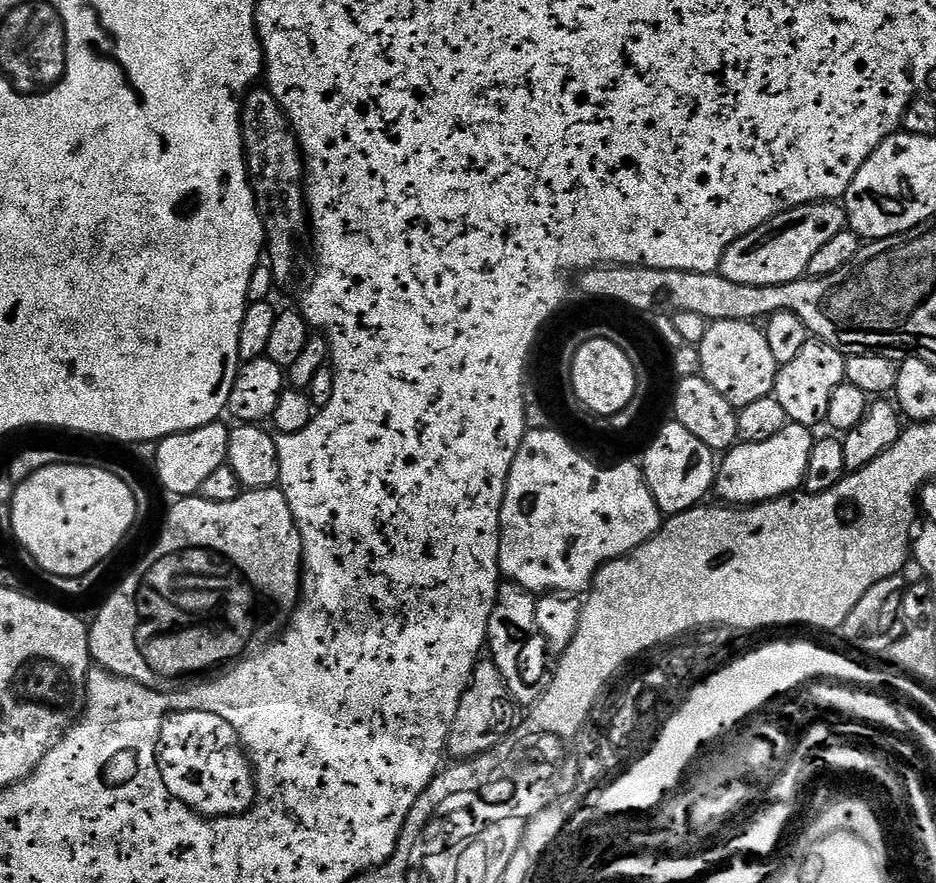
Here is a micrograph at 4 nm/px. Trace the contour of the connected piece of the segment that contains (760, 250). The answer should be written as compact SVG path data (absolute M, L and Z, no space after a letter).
M819 200L786 208L750 234L739 236L726 250L719 275L742 286L782 286L803 280L808 276L810 258L814 258L814 253L845 228L846 217L839 203Z

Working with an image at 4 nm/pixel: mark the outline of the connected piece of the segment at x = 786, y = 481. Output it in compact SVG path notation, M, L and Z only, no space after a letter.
M789 422L781 432L774 434L774 438L766 438L766 442L733 444L719 461L715 495L720 495L717 497L723 503L733 506L761 504L767 500L777 500L779 496L793 495L803 485L806 462L810 462L813 443L813 429Z

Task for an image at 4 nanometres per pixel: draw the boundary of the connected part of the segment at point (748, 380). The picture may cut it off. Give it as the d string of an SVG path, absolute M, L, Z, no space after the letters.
M718 320L709 323L706 338L702 338L698 347L700 375L737 410L750 406L750 402L758 402L758 398L775 393L778 365L774 354L770 354L770 342L755 323L747 320Z

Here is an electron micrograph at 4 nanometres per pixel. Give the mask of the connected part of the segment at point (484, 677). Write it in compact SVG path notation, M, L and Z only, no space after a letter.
M491 658L481 659L472 671L472 682L462 694L462 702L458 702L458 714L448 735L447 755L452 756L453 761L472 760L497 748L506 736L513 735L517 727L516 708L517 701L513 700L498 666L494 666Z

